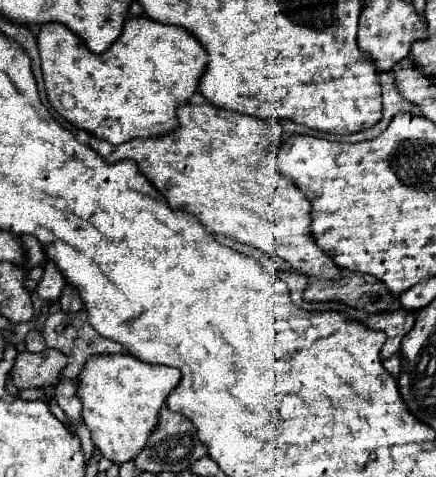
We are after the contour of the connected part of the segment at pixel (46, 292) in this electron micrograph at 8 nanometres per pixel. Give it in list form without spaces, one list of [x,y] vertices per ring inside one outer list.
[[[47,263],[43,277],[37,285],[37,293],[41,299],[57,299],[61,295],[61,289],[65,285],[65,277],[61,271],[55,267],[55,263]]]

